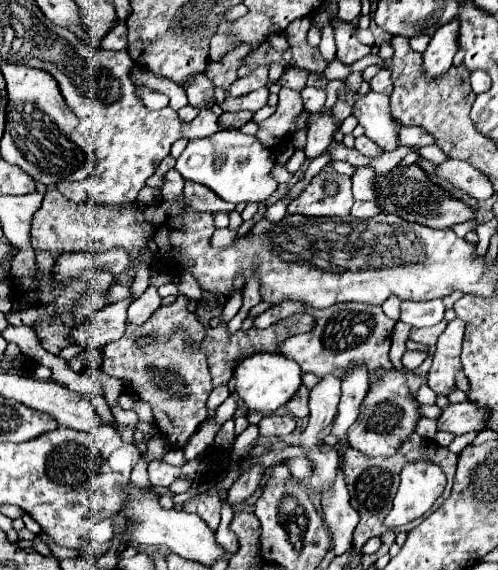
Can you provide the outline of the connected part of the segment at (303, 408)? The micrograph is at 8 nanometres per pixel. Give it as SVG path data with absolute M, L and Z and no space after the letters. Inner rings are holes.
M304 386L302 390L298 390L298 396L294 396L294 400L290 400L290 404L286 404L286 408L296 418L310 416L310 410L308 410L308 388Z

